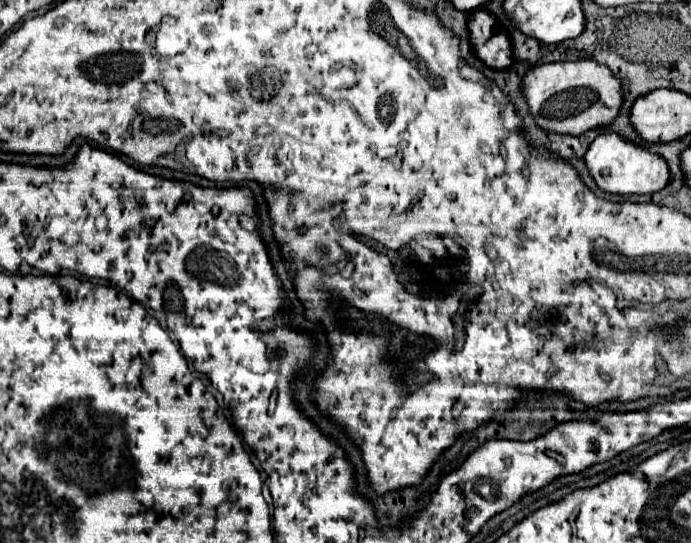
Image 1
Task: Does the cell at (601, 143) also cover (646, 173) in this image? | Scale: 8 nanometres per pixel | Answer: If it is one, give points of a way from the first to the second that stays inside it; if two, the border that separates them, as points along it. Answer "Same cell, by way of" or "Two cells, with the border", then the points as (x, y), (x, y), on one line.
Same cell, by way of (637, 162)

